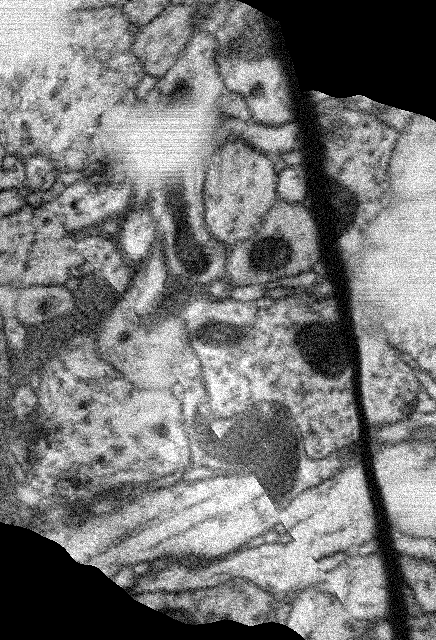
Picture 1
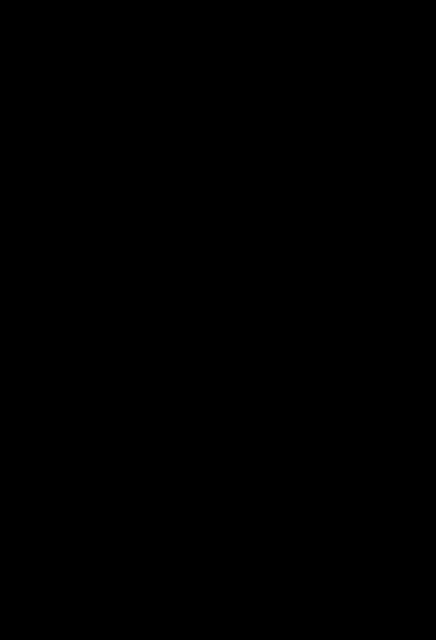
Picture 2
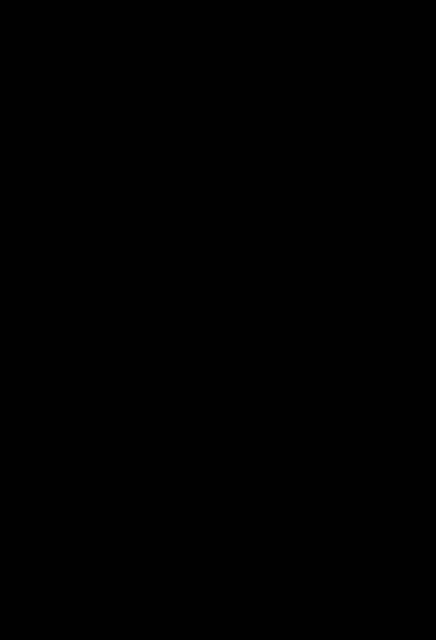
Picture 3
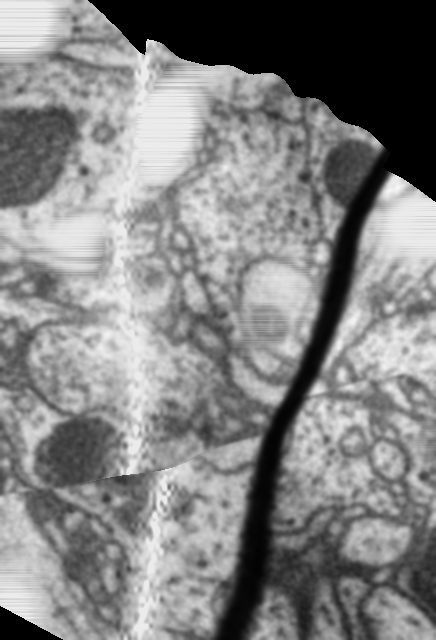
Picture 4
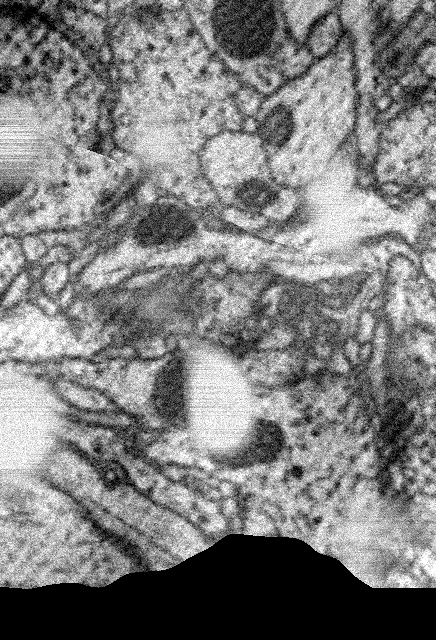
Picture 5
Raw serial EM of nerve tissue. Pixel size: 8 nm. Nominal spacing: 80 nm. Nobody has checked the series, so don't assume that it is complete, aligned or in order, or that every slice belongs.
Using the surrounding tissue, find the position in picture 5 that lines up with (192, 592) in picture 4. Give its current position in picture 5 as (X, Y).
(319, 511)

